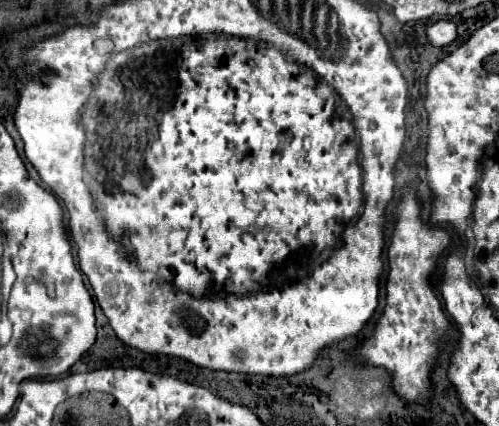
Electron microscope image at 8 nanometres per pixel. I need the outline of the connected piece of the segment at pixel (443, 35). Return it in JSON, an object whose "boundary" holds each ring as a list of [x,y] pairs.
{"boundary":[[[437,20],[435,24],[431,24],[427,28],[427,38],[429,38],[431,46],[435,46],[435,48],[449,46],[457,38],[455,22],[451,22],[451,20]]]}

